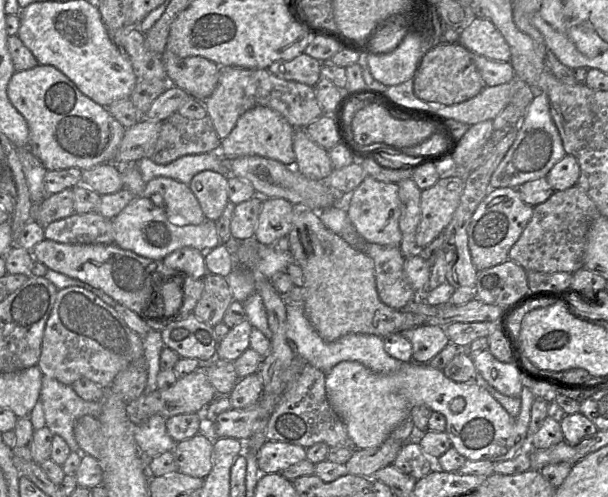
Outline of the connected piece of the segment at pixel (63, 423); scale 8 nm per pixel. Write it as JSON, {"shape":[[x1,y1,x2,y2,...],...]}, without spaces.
{"shape":[[43,375,40,392,46,426,54,435,61,436,73,452,80,452,74,437,74,424,82,416,98,418,102,401,89,402,80,398,72,386]]}

